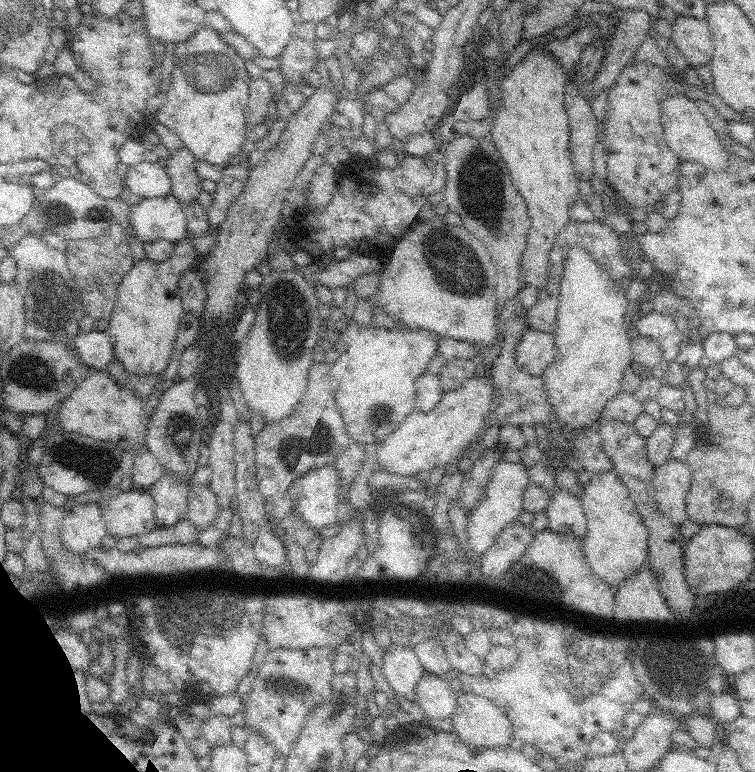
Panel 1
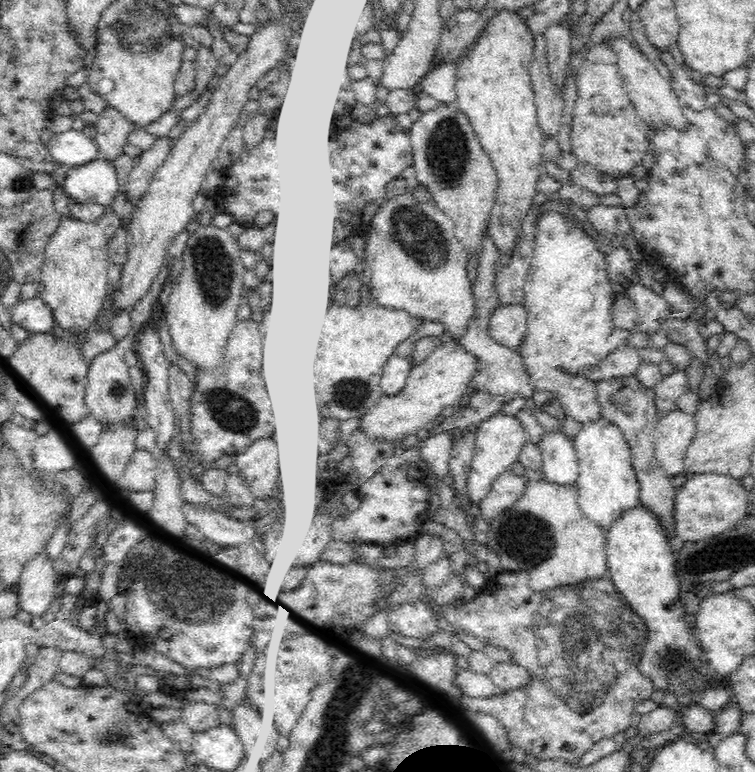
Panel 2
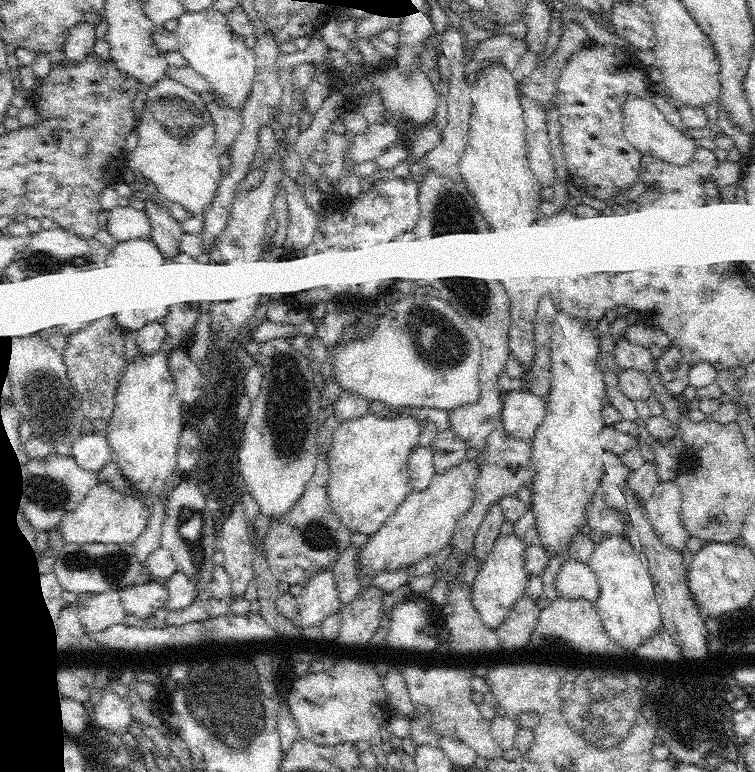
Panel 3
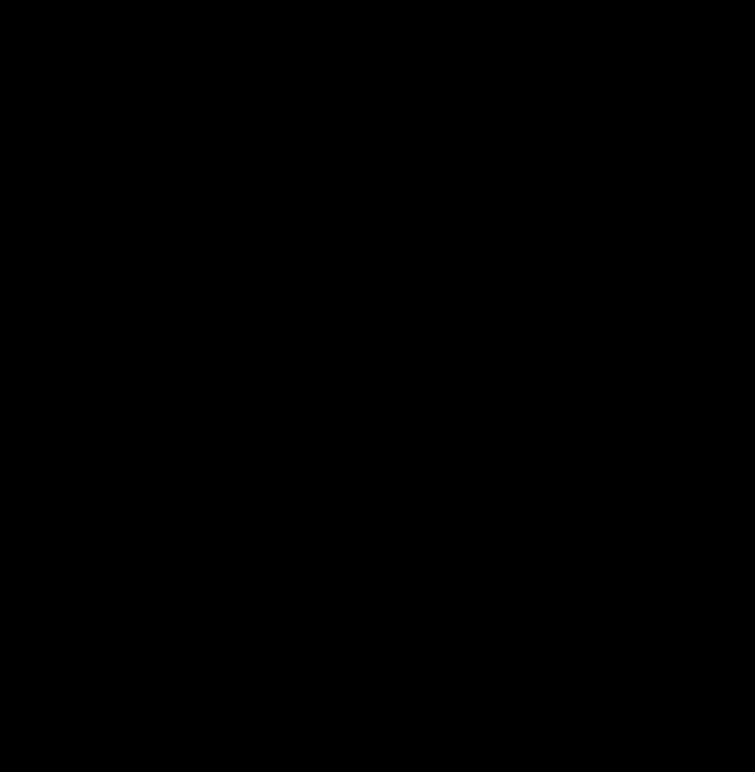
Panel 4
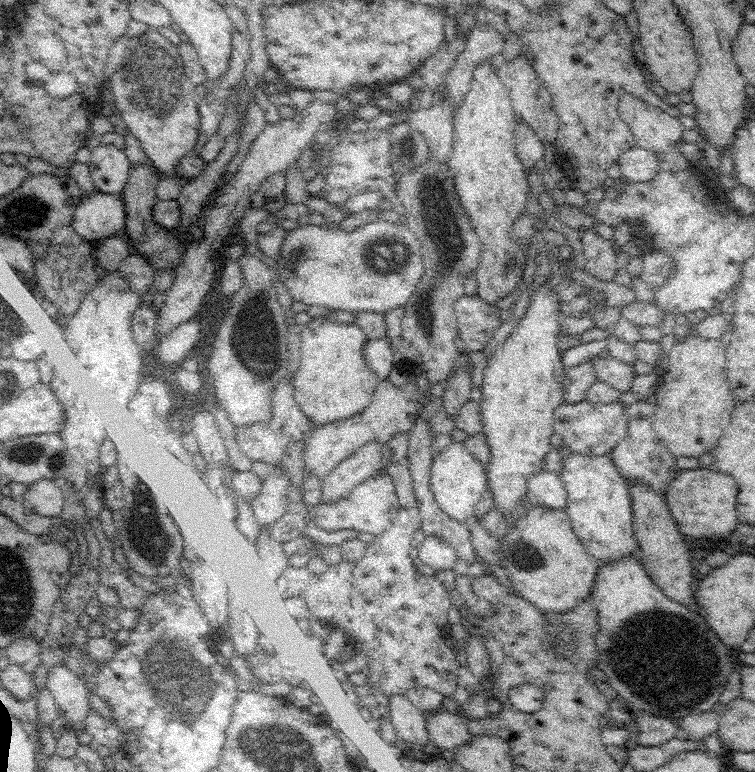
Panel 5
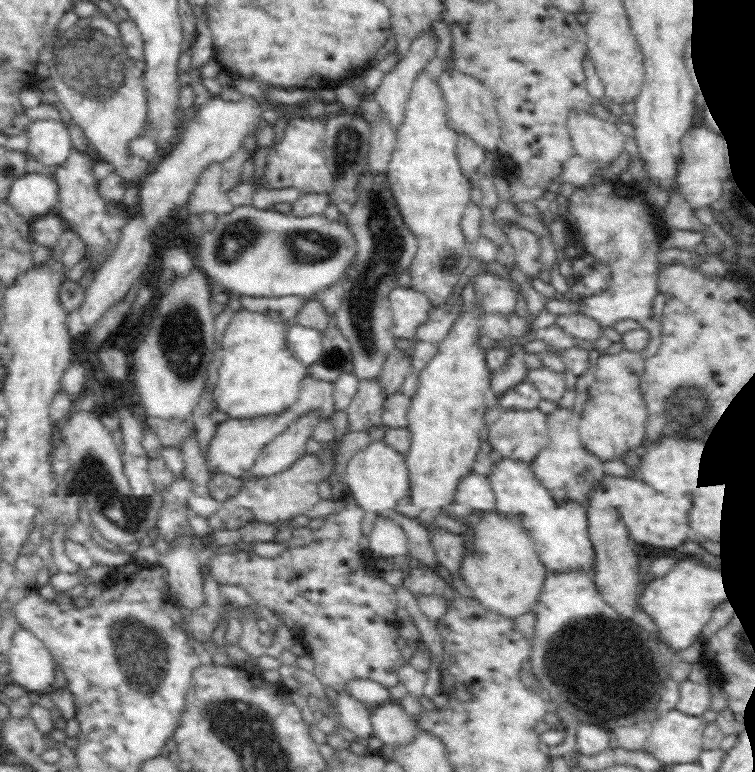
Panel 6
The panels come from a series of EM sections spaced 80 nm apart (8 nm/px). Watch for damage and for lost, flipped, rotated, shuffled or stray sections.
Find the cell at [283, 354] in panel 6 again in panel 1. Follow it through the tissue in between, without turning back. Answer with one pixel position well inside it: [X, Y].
[380, 370]

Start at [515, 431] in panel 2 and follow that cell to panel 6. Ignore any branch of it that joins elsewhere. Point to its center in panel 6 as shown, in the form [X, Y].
[378, 477]

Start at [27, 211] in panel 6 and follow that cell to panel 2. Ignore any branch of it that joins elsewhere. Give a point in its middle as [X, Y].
[96, 182]

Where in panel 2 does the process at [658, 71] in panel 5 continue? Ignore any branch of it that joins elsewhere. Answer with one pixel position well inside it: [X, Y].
[716, 23]

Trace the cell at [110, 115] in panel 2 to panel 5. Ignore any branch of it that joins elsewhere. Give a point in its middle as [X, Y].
[161, 248]

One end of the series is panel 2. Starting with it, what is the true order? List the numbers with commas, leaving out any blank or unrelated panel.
2, 1, 3, 5, 6

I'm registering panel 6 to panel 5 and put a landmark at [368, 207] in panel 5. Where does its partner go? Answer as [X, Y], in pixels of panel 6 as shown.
[308, 195]

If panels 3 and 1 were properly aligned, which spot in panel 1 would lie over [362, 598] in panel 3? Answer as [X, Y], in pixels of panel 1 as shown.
[353, 508]

